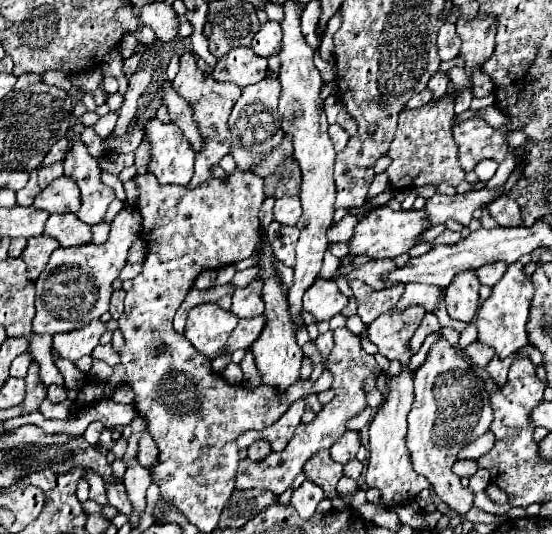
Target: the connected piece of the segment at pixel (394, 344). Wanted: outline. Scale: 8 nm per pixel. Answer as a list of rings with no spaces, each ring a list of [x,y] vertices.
[[[421,305],[407,307],[401,313],[387,311],[367,327],[369,341],[373,341],[379,347],[379,353],[389,361],[399,359],[403,365],[407,365],[411,353],[405,345],[411,339],[413,331],[419,327],[423,315],[425,309]]]

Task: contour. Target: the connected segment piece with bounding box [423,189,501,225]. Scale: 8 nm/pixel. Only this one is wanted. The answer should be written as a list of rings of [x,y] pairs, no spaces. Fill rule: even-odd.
[[[471,189],[463,195],[433,195],[427,205],[423,207],[423,211],[427,213],[427,221],[431,225],[439,225],[445,223],[449,219],[459,221],[461,225],[469,225],[469,221],[473,219],[473,211],[481,209],[483,203],[487,205],[489,201],[493,201],[495,197],[501,195],[501,189],[489,191],[489,189]]]

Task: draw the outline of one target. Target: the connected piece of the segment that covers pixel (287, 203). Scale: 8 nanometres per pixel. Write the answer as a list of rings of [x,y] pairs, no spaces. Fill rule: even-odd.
[[[291,195],[291,197],[275,201],[273,215],[275,215],[275,221],[279,221],[283,225],[295,225],[299,221],[299,217],[301,217],[299,195]]]

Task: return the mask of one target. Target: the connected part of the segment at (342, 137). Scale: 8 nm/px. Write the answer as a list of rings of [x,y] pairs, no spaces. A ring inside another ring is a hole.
[[[337,123],[329,125],[329,137],[331,137],[331,141],[333,141],[337,153],[339,153],[339,151],[347,145],[347,141],[349,141],[349,133],[347,133],[341,125],[337,125]]]

